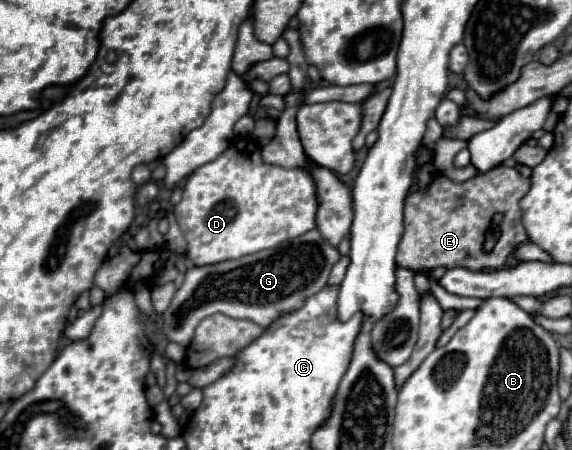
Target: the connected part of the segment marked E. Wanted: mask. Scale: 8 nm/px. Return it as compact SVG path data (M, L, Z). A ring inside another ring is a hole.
M497 166L493 170L489 170L487 174L481 176L473 176L467 182L453 182L443 174L437 174L433 178L433 182L429 184L429 188L425 192L411 192L405 200L405 234L399 242L399 250L397 250L397 266L409 268L413 272L417 270L433 270L439 266L445 268L453 268L453 266L463 266L469 270L483 270L483 268L501 268L507 260L507 256L515 250L515 246L519 244L529 244L529 236L521 224L521 208L519 208L519 200L529 192L531 188L531 180L523 178L519 174L519 170L515 168L507 168L507 166ZM501 212L503 214L503 222L501 222L501 238L497 242L497 246L493 248L491 254L483 252L483 234L485 228L491 220L493 214Z

